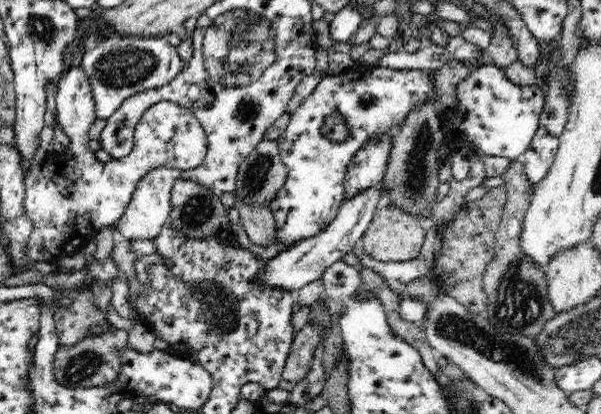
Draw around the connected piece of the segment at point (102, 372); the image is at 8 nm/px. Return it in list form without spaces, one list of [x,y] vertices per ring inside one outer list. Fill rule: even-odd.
[[[113,325],[99,335],[91,335],[72,346],[60,346],[54,359],[54,376],[67,389],[99,387],[113,383],[121,371],[121,351],[127,347],[127,330]]]

